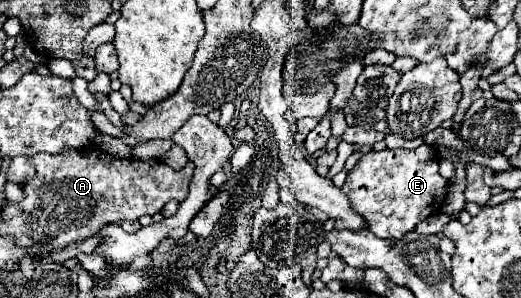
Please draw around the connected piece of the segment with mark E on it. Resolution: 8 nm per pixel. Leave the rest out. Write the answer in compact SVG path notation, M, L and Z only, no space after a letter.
M431 145L417 149L369 151L347 173L341 191L351 199L353 209L365 217L369 231L381 239L401 239L415 229L417 223L437 213L447 197L449 181L439 175L437 153Z

